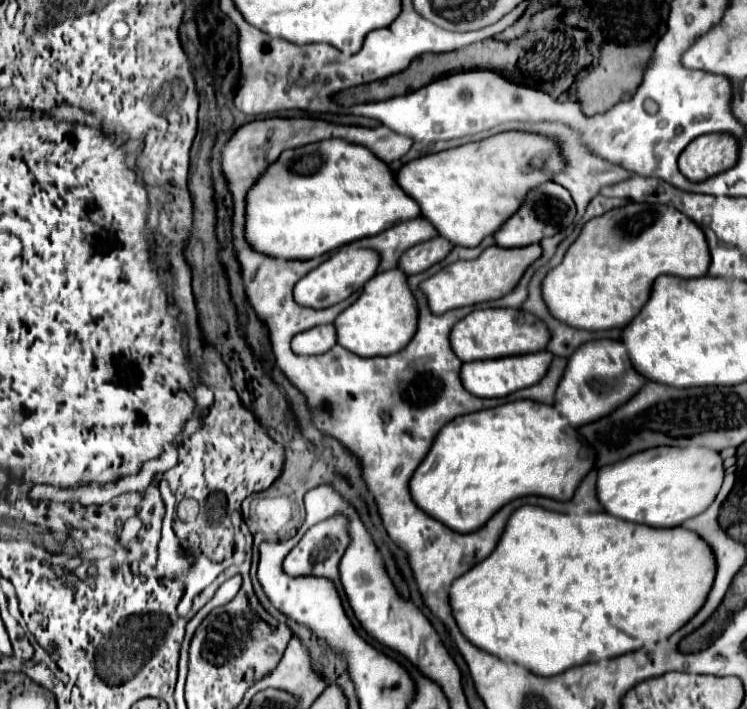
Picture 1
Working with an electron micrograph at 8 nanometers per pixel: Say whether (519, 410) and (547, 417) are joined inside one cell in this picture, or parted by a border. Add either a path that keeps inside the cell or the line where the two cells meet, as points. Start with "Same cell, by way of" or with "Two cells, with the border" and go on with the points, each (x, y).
Same cell, by way of (533, 416)

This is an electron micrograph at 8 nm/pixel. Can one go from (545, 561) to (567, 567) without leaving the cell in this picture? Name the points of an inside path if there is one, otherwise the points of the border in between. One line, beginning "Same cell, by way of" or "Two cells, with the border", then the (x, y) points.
Same cell, by way of (568, 566)

